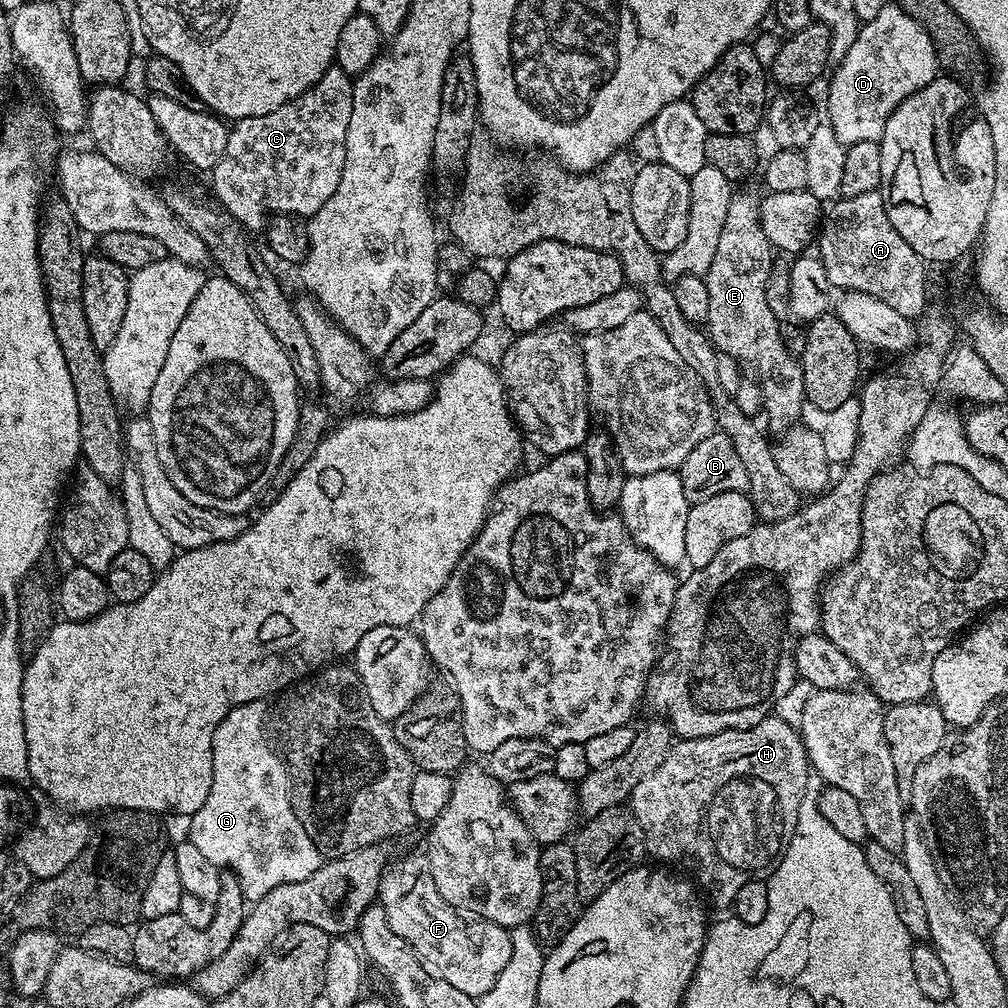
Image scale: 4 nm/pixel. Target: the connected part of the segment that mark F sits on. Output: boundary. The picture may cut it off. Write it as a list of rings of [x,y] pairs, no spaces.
[[[427,855],[408,856],[400,860],[396,865],[389,867],[380,878],[380,895],[378,904],[384,908],[386,922],[390,930],[394,930],[399,938],[408,943],[413,955],[425,968],[426,973],[434,978],[448,982],[457,990],[472,997],[479,998],[498,982],[498,974],[506,970],[506,962],[510,962],[510,950],[512,949],[512,933],[509,929],[492,924],[489,920],[469,918],[460,909],[450,906],[438,894],[438,886],[434,886],[434,878],[428,869]]]

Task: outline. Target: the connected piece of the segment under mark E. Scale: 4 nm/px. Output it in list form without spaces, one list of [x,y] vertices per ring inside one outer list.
[[[733,191],[730,198],[730,210],[726,210],[726,223],[722,226],[722,234],[718,237],[718,251],[714,254],[714,262],[710,262],[710,270],[704,275],[707,293],[710,296],[710,310],[706,321],[708,339],[717,352],[725,352],[741,365],[753,368],[755,379],[760,385],[760,398],[763,415],[768,415],[768,424],[776,431],[783,433],[793,422],[801,419],[804,406],[804,370],[799,359],[788,353],[782,325],[770,314],[770,306],[766,303],[766,278],[770,278],[770,266],[774,259],[774,247],[767,240],[759,216],[761,197],[752,192]]]

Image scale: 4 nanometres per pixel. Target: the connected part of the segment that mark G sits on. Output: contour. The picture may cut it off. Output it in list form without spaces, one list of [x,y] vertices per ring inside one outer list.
[[[257,702],[232,708],[230,714],[226,714],[226,718],[218,726],[218,730],[214,734],[214,742],[212,743],[212,781],[210,782],[210,794],[206,794],[206,802],[202,802],[199,810],[192,813],[190,817],[192,825],[188,828],[187,836],[190,843],[198,846],[198,850],[202,850],[202,854],[206,854],[206,858],[210,858],[210,862],[214,862],[221,869],[232,869],[238,878],[238,882],[241,883],[245,901],[248,902],[261,900],[266,894],[270,894],[270,890],[274,890],[276,886],[282,886],[288,882],[302,882],[302,878],[310,878],[310,874],[314,874],[314,870],[318,870],[322,863],[318,846],[314,846],[310,834],[306,834],[302,822],[298,822],[296,812],[292,808],[292,794],[288,790],[288,769],[284,767],[284,762],[279,751],[273,747],[270,740],[270,745],[268,745],[268,740],[264,737],[264,728],[266,732],[264,706],[263,703]]]

